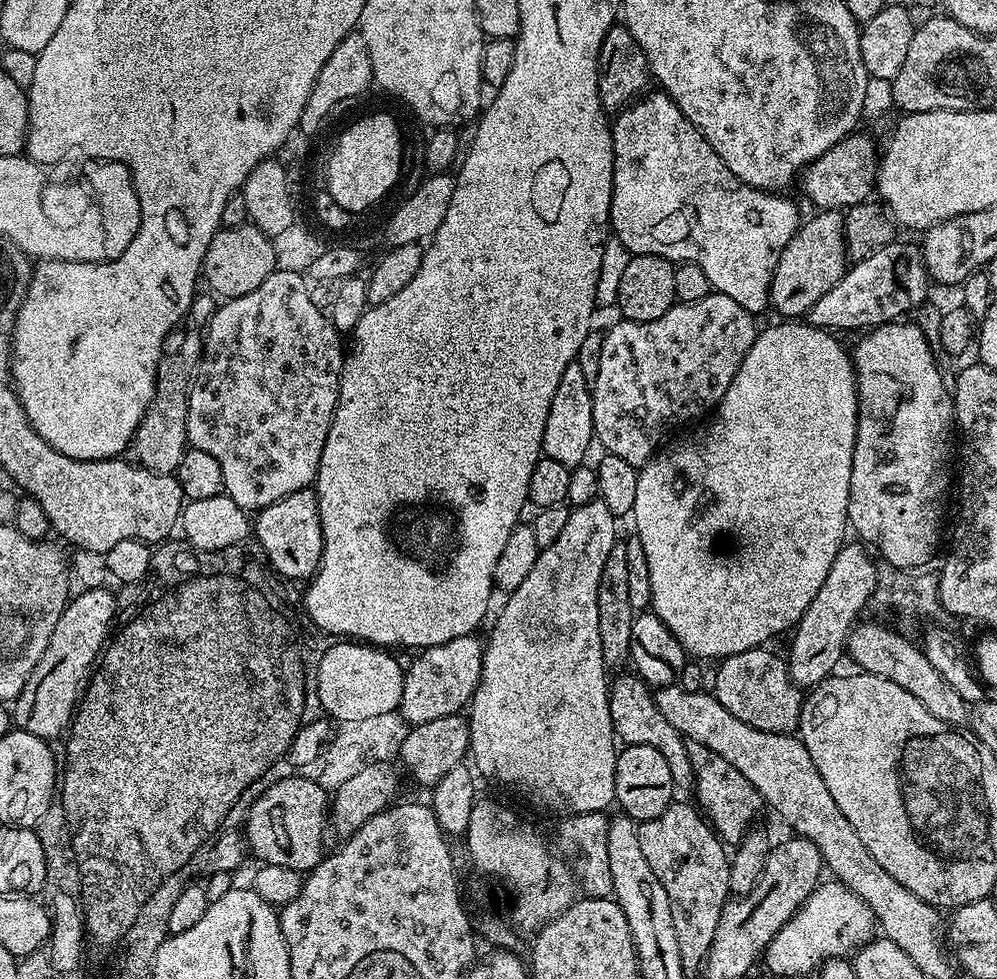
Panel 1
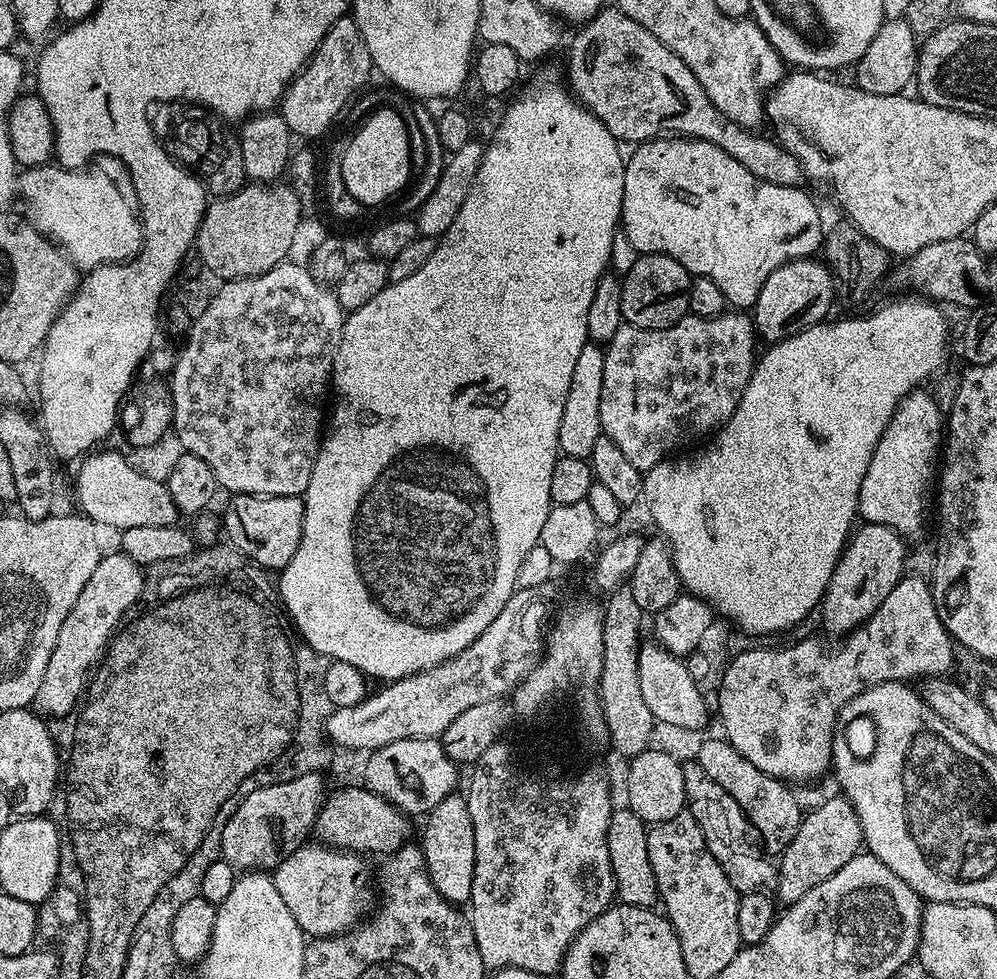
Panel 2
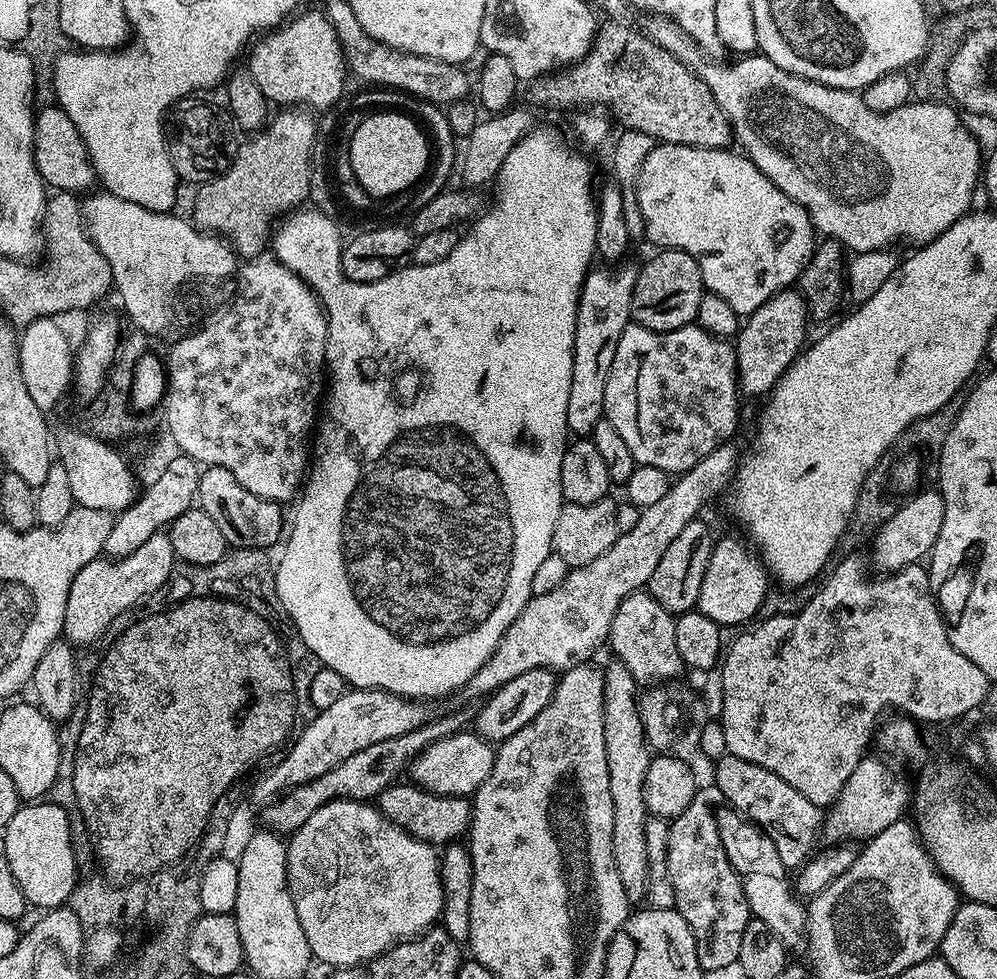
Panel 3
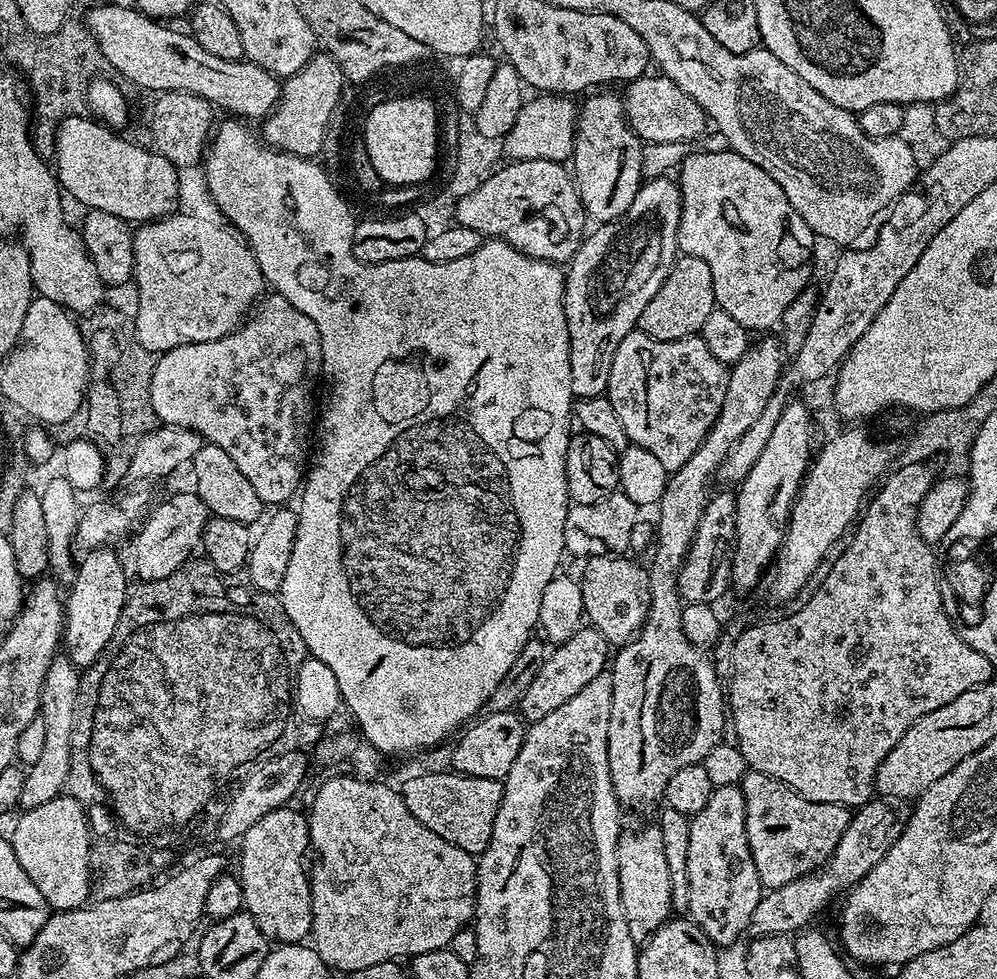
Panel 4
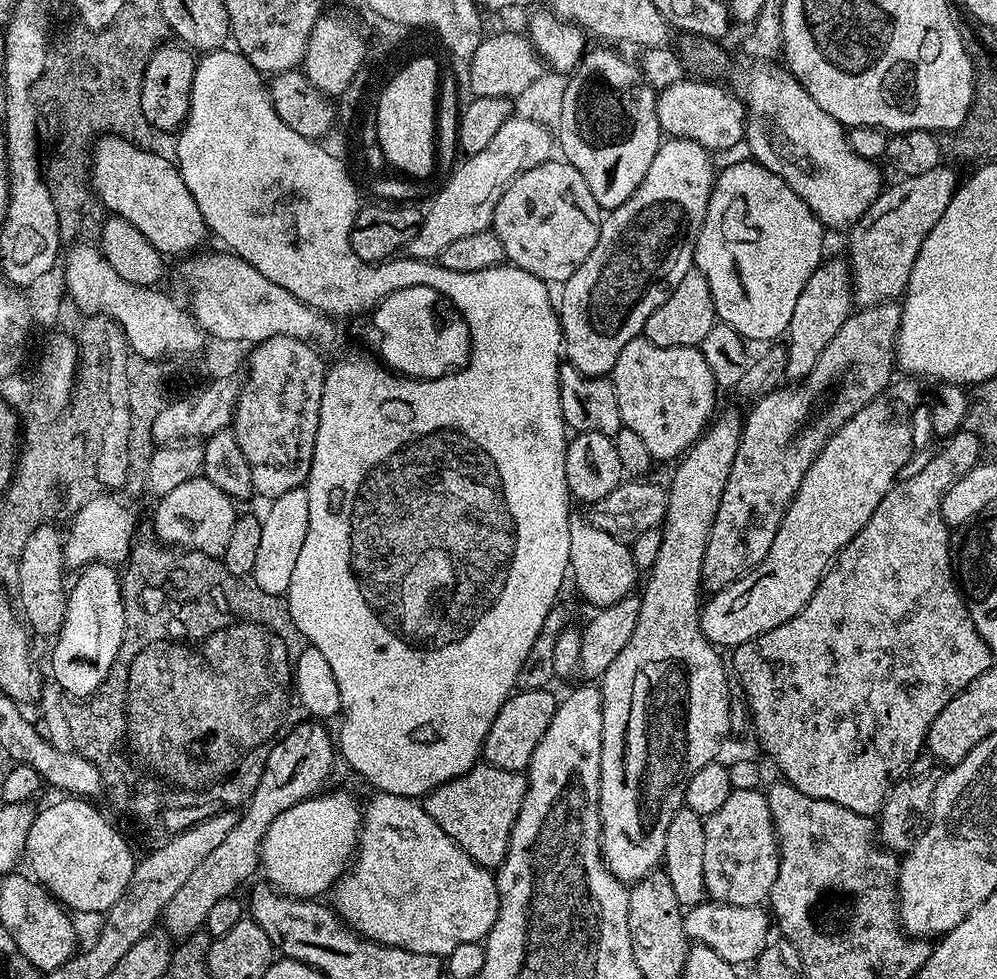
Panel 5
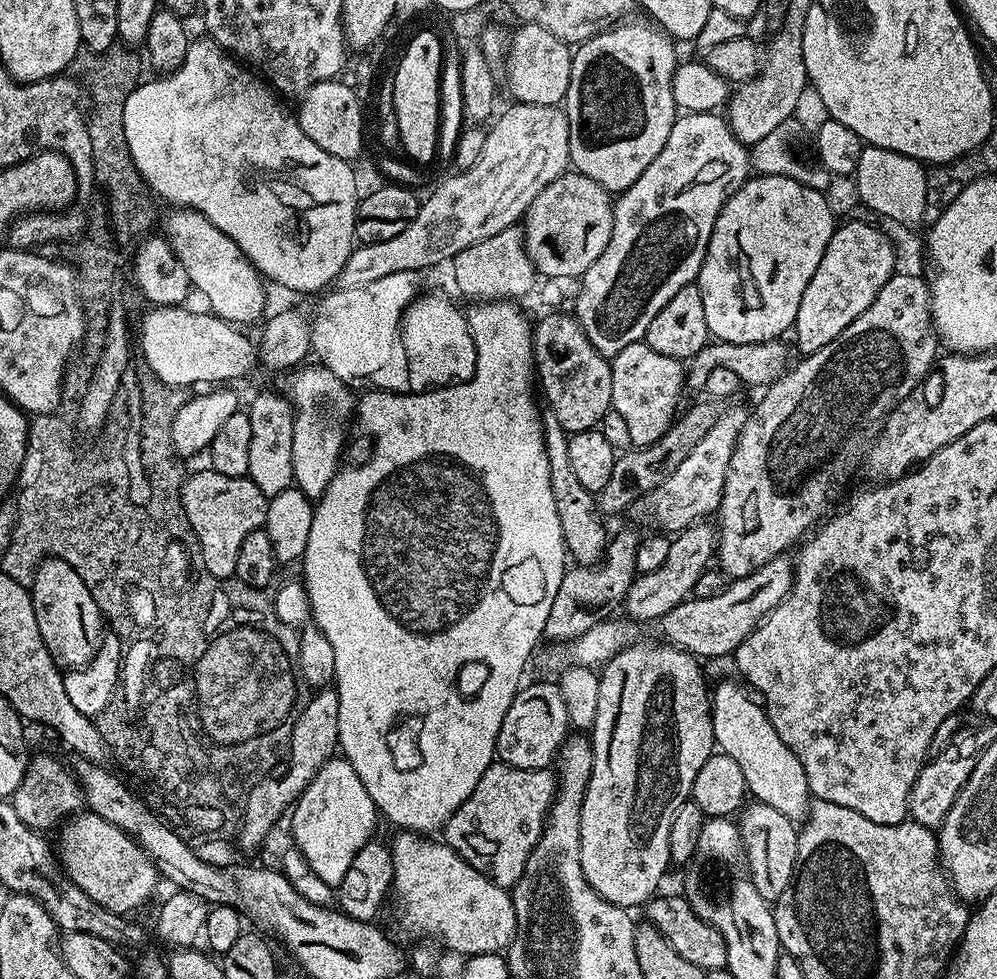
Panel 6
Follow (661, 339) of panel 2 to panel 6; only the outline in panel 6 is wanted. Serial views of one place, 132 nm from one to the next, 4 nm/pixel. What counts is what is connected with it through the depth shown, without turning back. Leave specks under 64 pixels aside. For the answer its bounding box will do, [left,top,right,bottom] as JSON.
[611,342,686,448]

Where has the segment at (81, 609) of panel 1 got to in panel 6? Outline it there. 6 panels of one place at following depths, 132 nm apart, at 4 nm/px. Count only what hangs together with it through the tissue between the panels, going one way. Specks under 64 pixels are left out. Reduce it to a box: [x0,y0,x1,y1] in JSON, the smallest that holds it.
[181,470,269,580]

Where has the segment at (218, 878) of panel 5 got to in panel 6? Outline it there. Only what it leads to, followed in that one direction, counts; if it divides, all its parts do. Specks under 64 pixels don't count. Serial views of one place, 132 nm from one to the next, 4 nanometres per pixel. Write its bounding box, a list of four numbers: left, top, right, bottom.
[238,686,338,852]

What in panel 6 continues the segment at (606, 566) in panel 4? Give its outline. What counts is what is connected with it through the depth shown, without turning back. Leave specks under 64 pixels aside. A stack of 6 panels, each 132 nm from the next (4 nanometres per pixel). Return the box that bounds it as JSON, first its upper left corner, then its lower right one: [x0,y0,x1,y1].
[543,414,610,564]

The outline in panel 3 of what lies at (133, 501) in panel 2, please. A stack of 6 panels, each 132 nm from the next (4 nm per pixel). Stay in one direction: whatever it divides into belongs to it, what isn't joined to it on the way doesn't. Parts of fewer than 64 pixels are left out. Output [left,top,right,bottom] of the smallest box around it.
[56,428,136,514]

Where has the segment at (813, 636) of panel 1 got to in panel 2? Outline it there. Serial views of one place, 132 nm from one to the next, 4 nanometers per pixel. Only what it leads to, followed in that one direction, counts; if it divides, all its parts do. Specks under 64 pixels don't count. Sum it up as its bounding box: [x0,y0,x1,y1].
[818,522,906,638]

